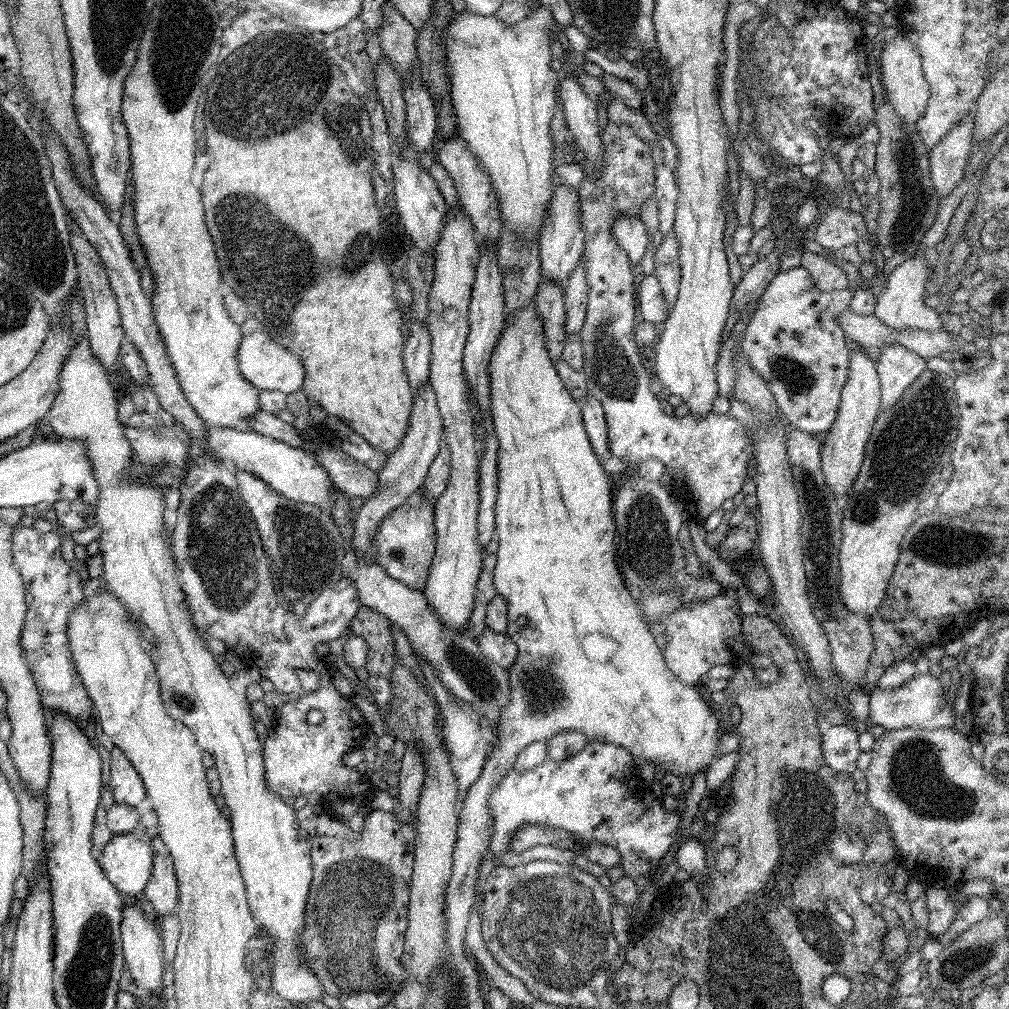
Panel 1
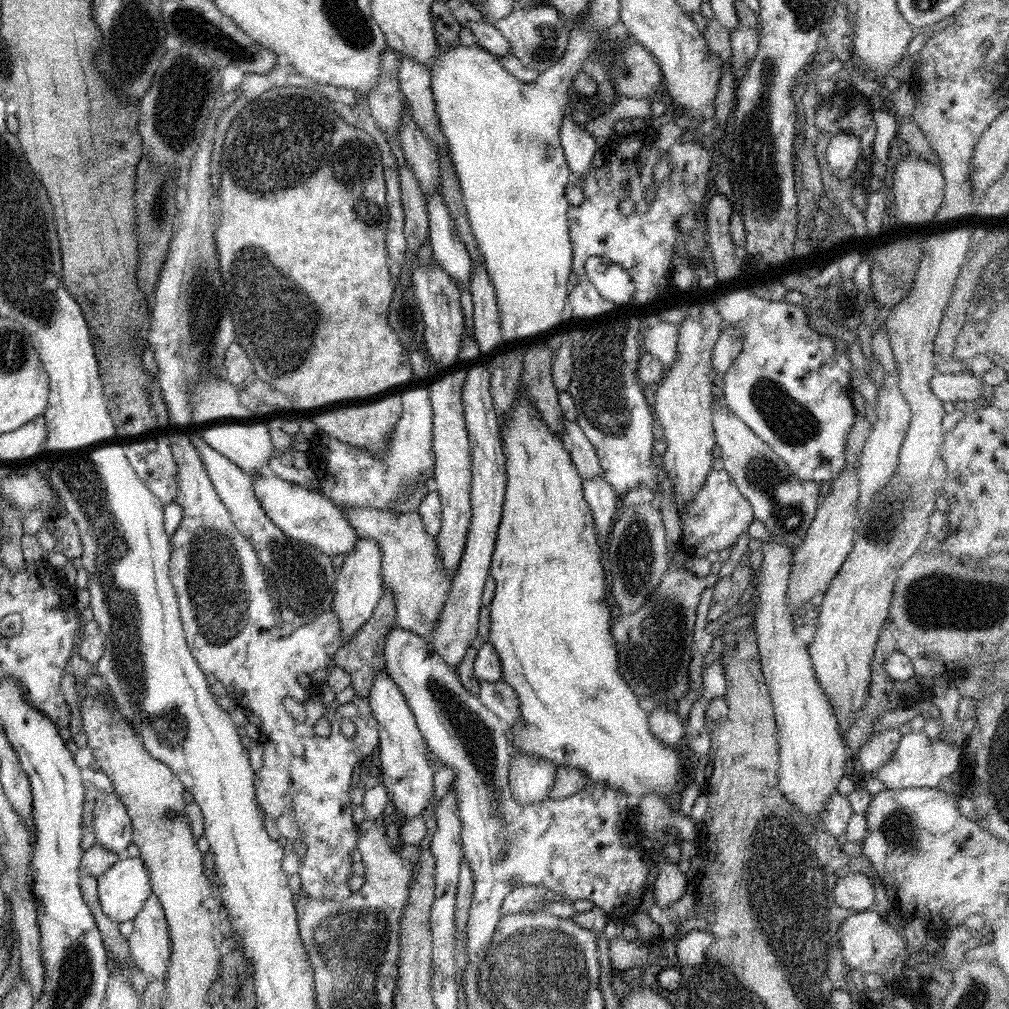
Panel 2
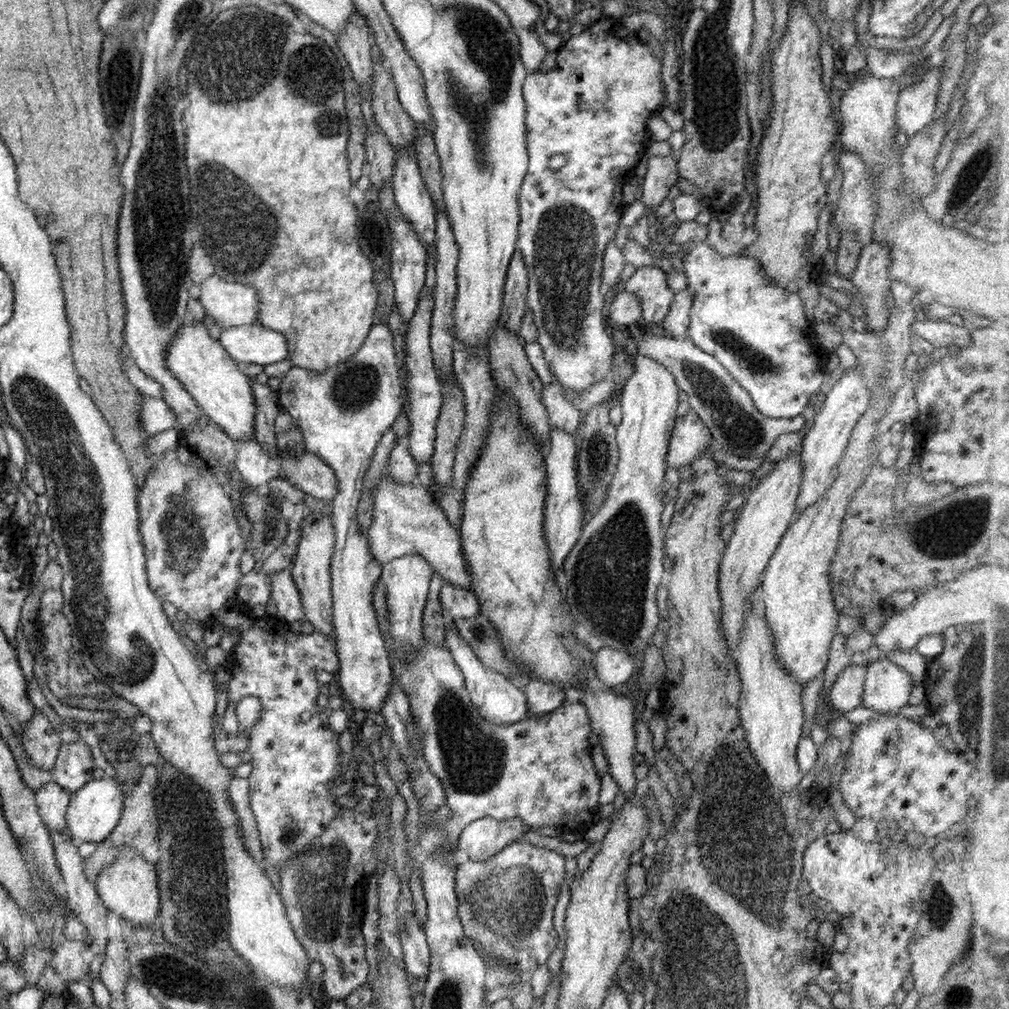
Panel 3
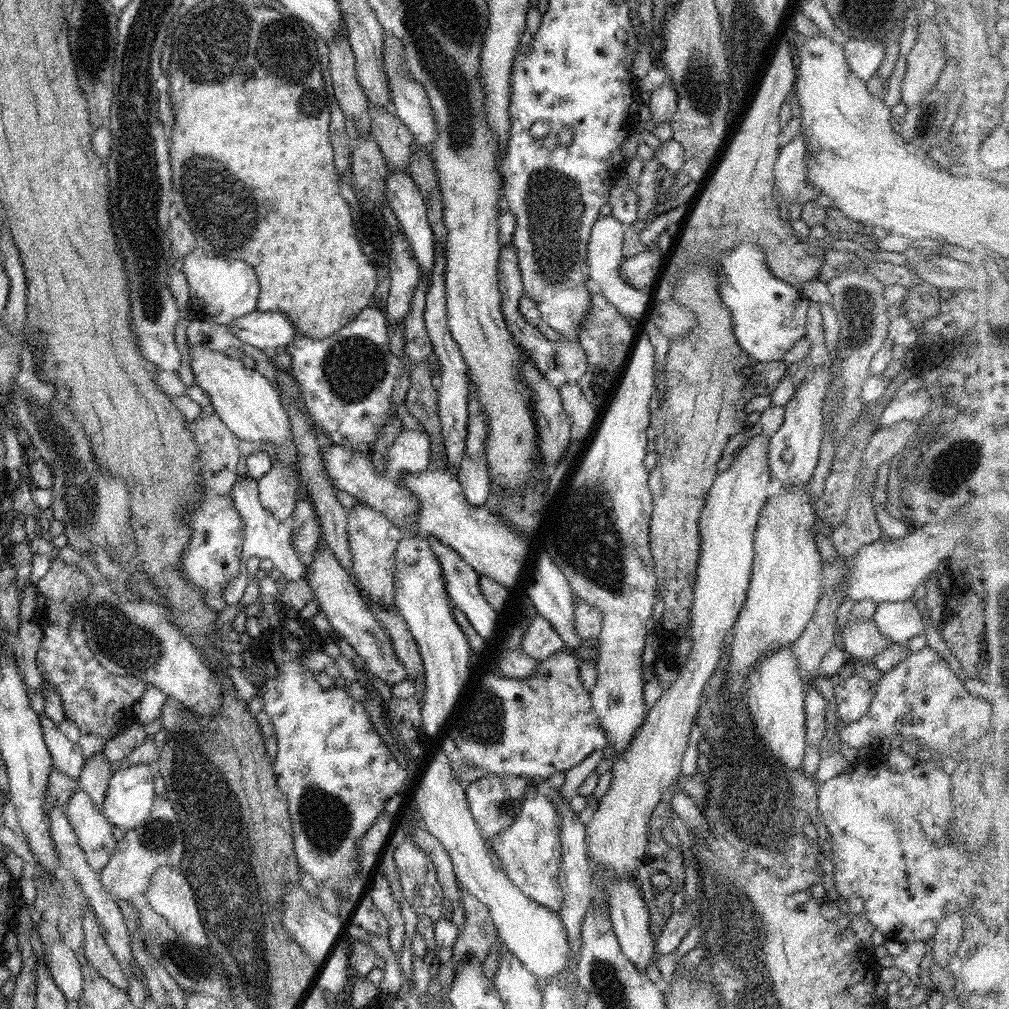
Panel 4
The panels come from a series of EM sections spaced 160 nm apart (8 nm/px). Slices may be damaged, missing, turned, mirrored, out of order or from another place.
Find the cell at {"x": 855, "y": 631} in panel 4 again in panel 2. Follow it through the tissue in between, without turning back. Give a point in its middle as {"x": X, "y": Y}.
{"x": 878, "y": 750}

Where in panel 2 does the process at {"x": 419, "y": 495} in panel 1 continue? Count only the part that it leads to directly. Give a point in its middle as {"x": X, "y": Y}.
{"x": 413, "y": 569}

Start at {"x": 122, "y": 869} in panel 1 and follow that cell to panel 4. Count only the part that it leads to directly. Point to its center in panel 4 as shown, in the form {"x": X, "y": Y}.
{"x": 128, "y": 803}

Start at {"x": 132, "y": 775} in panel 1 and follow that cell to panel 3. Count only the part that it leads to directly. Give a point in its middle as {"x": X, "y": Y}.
{"x": 74, "y": 769}

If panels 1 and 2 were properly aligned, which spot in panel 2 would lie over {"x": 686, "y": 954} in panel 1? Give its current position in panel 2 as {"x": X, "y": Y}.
{"x": 666, "y": 1006}

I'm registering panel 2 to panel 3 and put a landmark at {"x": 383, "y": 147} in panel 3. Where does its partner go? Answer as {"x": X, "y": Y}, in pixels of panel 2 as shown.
{"x": 425, "y": 239}

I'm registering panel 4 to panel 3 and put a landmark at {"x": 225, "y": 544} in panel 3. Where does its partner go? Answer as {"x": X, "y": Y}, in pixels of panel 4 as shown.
{"x": 233, "y": 528}

